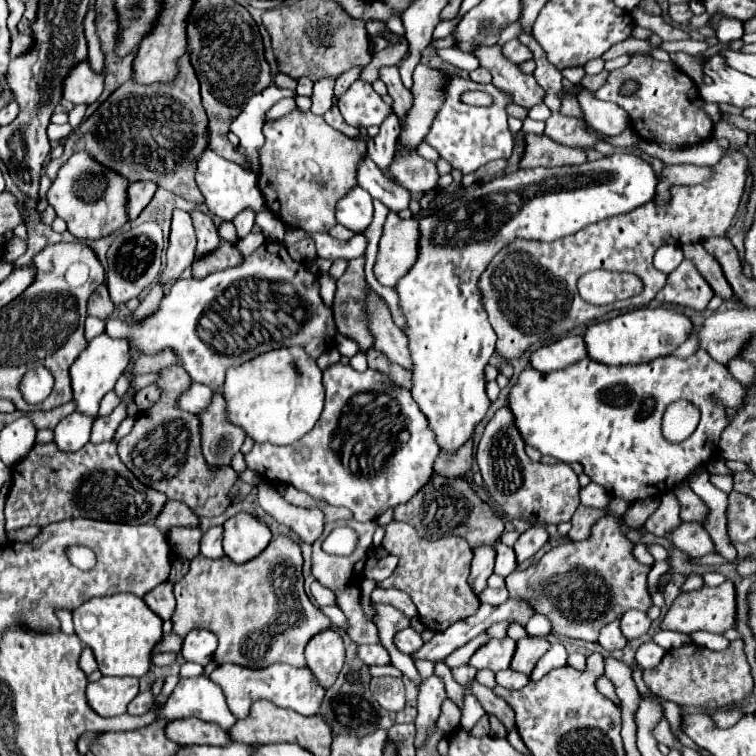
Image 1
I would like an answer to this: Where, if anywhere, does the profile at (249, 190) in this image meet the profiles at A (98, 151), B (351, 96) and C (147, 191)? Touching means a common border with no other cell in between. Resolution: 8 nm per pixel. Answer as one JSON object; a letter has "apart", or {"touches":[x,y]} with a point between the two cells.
{"A":{"touches":[194,176]},"B":"apart","C":"apart"}

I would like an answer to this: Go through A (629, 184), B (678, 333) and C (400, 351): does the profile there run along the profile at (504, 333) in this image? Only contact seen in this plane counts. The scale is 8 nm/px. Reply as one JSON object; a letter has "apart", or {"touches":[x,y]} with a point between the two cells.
{"A":{"touches":[539,241]},"B":{"touches":[635,307]},"C":"apart"}

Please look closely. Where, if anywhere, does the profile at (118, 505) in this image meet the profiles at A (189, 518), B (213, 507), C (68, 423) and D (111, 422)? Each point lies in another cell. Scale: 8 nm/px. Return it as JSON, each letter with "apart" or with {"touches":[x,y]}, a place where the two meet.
{"A":{"touches":[160,511]},"B":{"touches":[136,475]},"C":{"touches":[69,450]},"D":{"touches":[101,442]}}

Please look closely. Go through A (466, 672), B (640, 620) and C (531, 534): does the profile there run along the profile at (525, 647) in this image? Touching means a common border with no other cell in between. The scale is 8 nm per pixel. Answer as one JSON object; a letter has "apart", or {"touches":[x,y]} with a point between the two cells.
{"A":"apart","B":"apart","C":"apart"}

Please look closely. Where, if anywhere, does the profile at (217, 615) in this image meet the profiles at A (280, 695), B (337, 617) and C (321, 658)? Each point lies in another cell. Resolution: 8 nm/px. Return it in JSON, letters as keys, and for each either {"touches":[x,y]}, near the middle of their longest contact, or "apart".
{"A":{"touches":[264,667]},"B":{"touches":[326,615]},"C":{"touches":[309,640]}}

